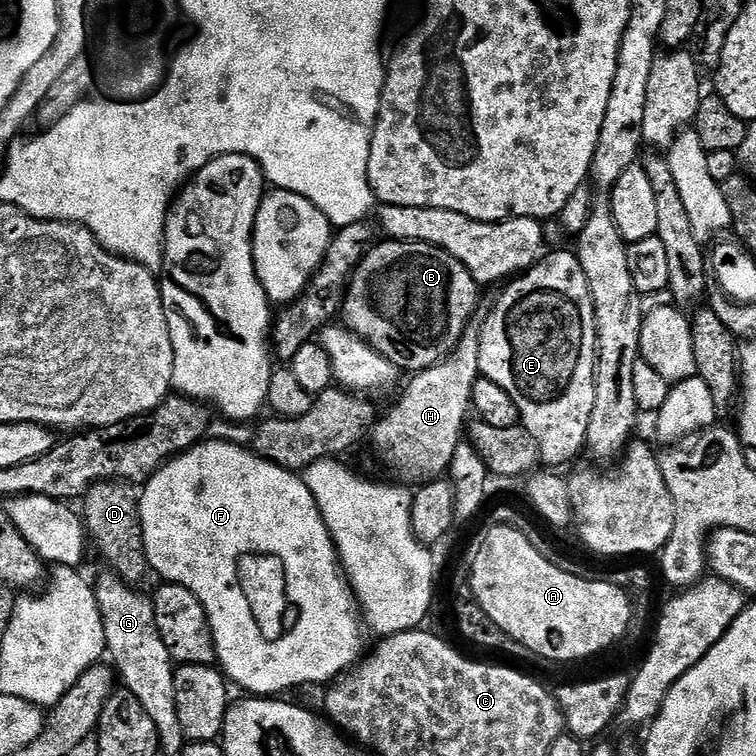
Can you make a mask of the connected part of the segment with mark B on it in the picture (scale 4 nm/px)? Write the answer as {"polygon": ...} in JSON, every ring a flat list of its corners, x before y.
{"polygon":[[385,239,356,267,342,297,343,323,408,374,439,364,473,323,481,285,458,258,433,244]]}

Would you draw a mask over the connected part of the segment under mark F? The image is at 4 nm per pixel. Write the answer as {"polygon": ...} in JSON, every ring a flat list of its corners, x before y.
{"polygon":[[208,438,195,444,189,452,184,452,161,466,148,479,147,484,143,485,139,498,144,549,149,569,164,576,160,578,167,583,186,586,186,590,190,590,198,598,198,602,202,602,212,627,212,636,216,640,216,659,219,667,235,687,237,684,238,687,245,688,248,691,245,693,256,698,276,698,281,694,288,694,284,692,290,691,291,688,302,687,303,684,327,685,360,663,366,647,364,648,364,640,360,637,362,617,358,611,356,596,352,592,351,584,348,583,348,577,344,575,340,557,336,554,336,544,314,502,314,494,297,473,269,460,263,460,251,447,229,444,228,441,219,438]]}

